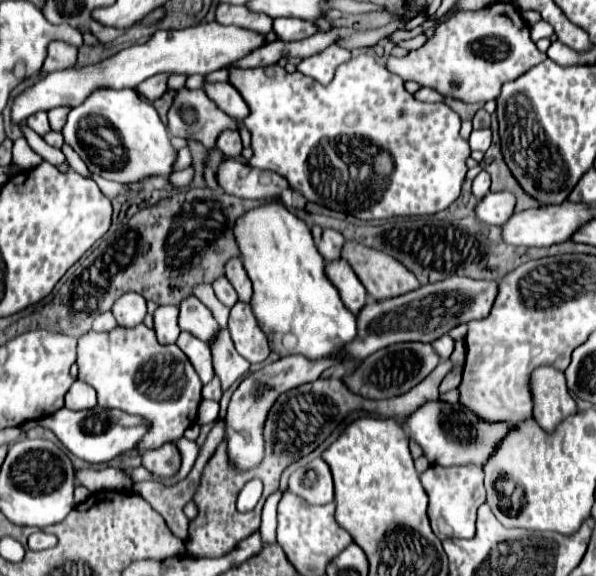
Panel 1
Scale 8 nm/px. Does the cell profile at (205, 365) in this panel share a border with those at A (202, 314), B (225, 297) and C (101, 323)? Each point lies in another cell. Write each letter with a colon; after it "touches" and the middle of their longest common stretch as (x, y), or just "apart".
A: touches (196, 337)
B: apart
C: apart

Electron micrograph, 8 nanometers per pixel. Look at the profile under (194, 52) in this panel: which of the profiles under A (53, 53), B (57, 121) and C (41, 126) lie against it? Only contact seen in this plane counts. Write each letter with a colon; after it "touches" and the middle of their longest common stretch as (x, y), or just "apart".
A: touches (59, 70)
B: touches (59, 106)
C: touches (35, 113)

